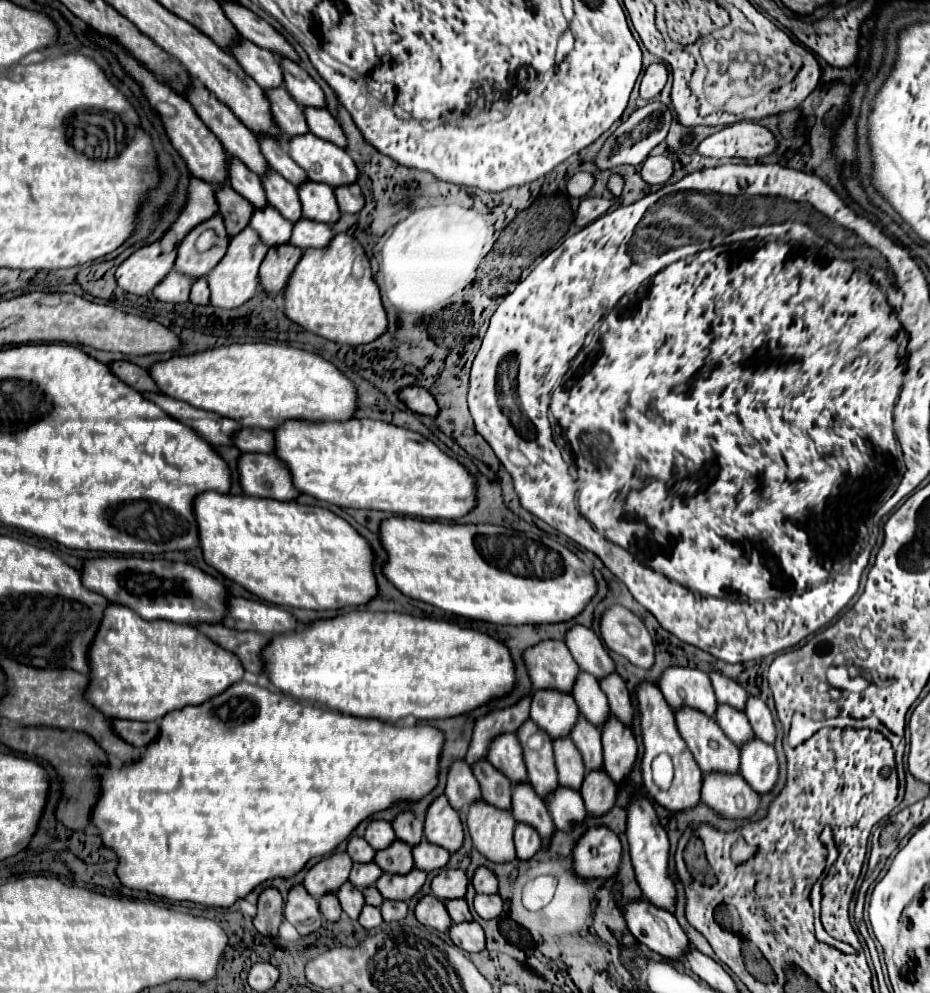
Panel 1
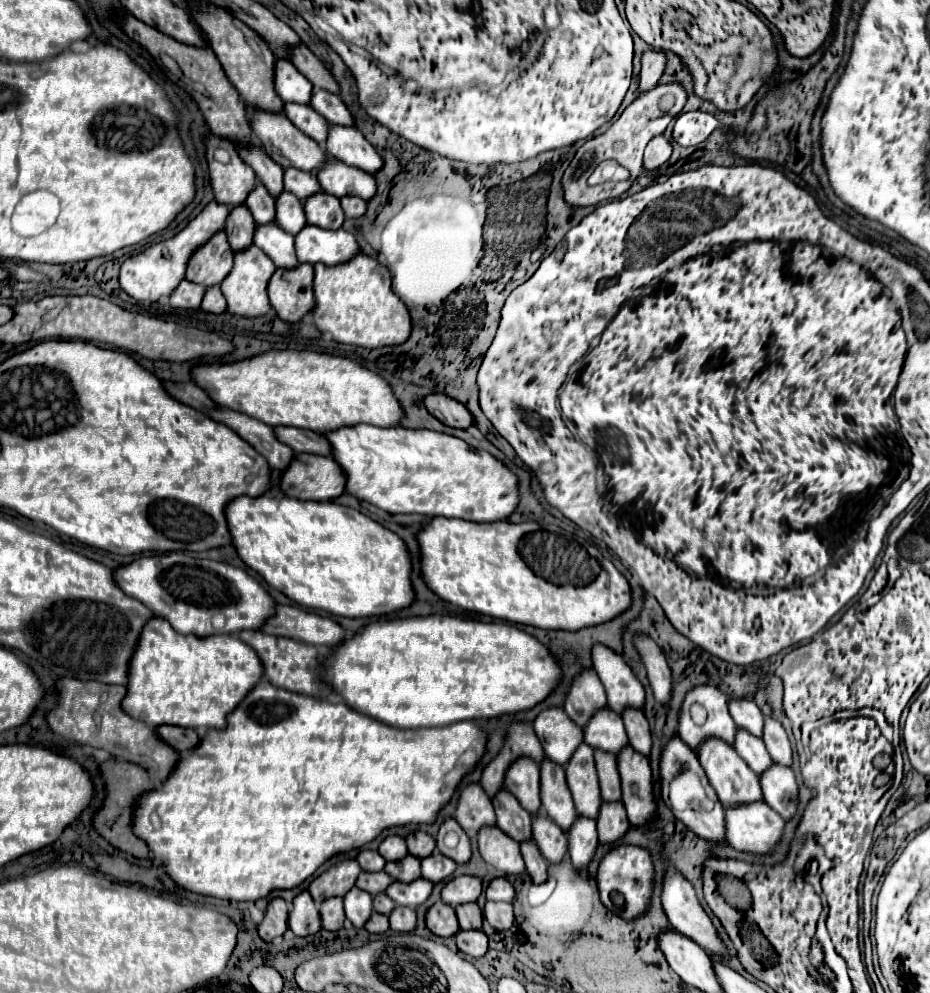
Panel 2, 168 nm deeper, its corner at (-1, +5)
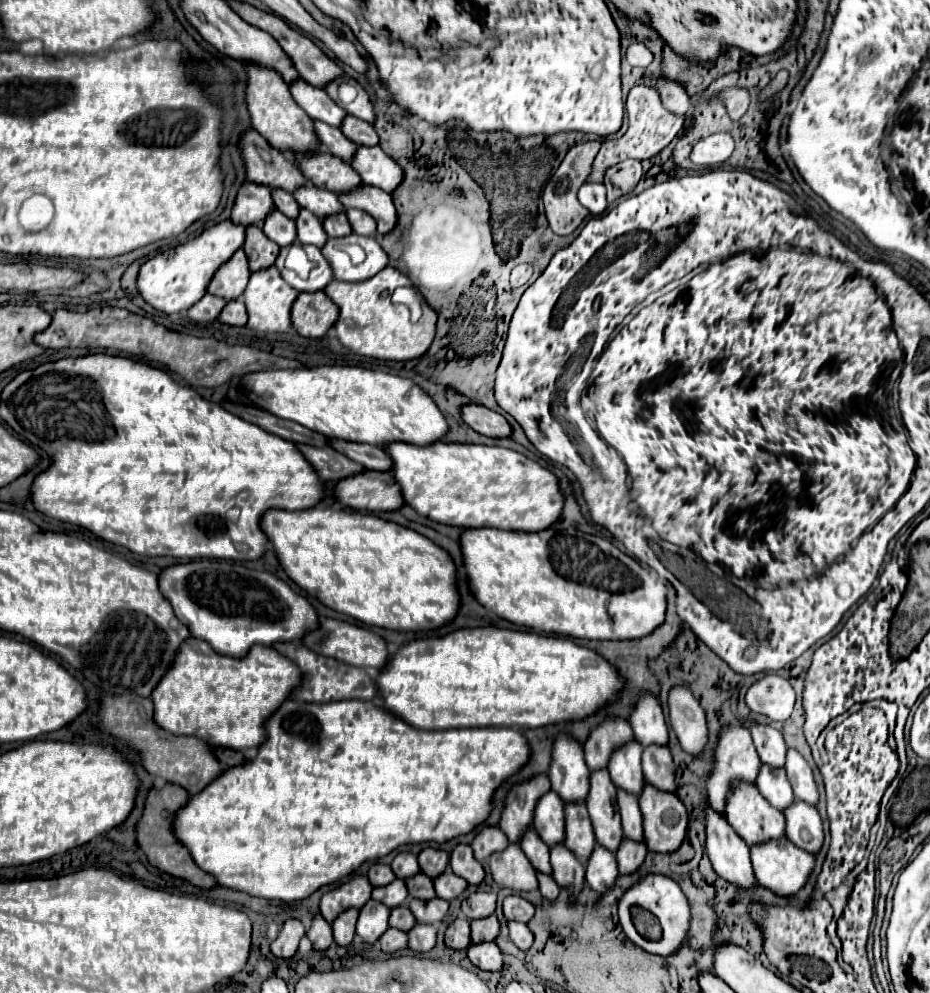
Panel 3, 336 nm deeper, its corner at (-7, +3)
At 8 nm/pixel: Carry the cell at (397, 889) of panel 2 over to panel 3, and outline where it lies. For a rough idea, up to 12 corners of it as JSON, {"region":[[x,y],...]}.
{"region":[[438,897],[426,903],[408,899],[420,923],[440,923],[448,903]]}

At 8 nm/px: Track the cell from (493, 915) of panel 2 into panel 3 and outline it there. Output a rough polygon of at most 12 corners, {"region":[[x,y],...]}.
{"region":[[508,921],[510,941],[528,949],[534,939],[528,927]]}

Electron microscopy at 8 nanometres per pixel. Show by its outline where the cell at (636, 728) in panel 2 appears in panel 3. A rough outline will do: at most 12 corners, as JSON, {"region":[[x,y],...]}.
{"region":[[648,745],[642,769],[648,783],[674,791],[674,763],[668,747]]}

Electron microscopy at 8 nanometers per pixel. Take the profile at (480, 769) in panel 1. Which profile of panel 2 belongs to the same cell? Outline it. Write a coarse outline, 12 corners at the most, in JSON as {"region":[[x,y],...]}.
{"region":[[500,791],[498,827],[514,841],[532,841],[532,815]]}

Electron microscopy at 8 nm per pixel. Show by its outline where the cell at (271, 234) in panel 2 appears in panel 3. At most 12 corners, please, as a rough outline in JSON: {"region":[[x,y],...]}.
{"region":[[304,245],[312,261],[308,279],[284,267],[286,249],[280,249],[276,267],[296,291],[320,291],[332,281],[332,271],[314,245]]}

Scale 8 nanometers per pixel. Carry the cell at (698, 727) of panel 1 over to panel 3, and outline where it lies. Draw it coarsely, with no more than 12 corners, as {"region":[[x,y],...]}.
{"region":[[748,781],[732,783],[726,819],[748,845],[784,835],[784,815]]}

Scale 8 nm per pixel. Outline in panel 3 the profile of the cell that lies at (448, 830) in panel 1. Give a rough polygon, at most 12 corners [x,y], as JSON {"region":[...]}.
{"region":[[458,843],[450,869],[472,885],[484,879],[470,845]]}

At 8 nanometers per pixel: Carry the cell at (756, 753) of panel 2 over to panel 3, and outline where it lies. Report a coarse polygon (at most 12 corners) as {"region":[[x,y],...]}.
{"region":[[762,765],[756,787],[780,811],[794,801],[784,771]]}

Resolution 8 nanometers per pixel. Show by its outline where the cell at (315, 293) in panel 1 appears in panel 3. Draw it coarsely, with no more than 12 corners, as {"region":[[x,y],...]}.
{"region":[[390,265],[366,283],[330,283],[340,343],[358,355],[406,361],[434,339],[390,301],[410,279]]}

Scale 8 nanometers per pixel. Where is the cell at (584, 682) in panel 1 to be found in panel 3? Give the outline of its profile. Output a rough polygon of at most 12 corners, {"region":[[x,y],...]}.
{"region":[[636,739],[612,751],[614,785],[640,795],[644,785]]}

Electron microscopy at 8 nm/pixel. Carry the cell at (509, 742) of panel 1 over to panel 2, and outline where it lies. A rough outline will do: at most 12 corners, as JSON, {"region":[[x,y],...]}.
{"region":[[518,759],[506,789],[530,813],[540,815],[540,767]]}

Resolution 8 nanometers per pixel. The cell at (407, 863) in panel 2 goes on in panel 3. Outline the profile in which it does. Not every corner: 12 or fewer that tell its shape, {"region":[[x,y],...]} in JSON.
{"region":[[418,873],[404,879],[410,897],[436,897],[432,879]]}

